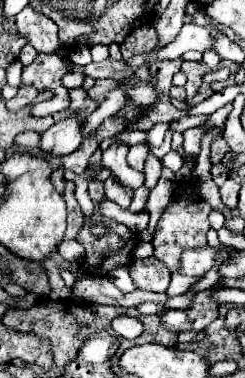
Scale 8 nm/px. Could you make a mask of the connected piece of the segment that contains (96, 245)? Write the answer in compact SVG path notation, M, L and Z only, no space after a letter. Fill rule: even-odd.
M97 180L89 182L89 196L91 196L91 200L95 202L95 214L93 214L91 218L85 218L85 224L83 224L83 228L81 228L79 236L77 236L77 242L83 244L85 254L87 254L87 258L85 258L85 262L83 262L83 270L85 270L87 274L93 274L93 276L107 276L109 270L113 270L115 266L127 266L127 264L131 262L131 250L133 250L135 244L137 244L137 232L129 230L129 228L123 226L123 224L117 224L117 222L113 222L113 220L107 220L107 218L103 218L103 216L99 214L97 204L105 198L105 194L103 194L103 182L97 182ZM97 222L105 224L105 228L107 228L107 232L105 232L103 236L95 236L95 234L91 232L91 226L97 224Z

